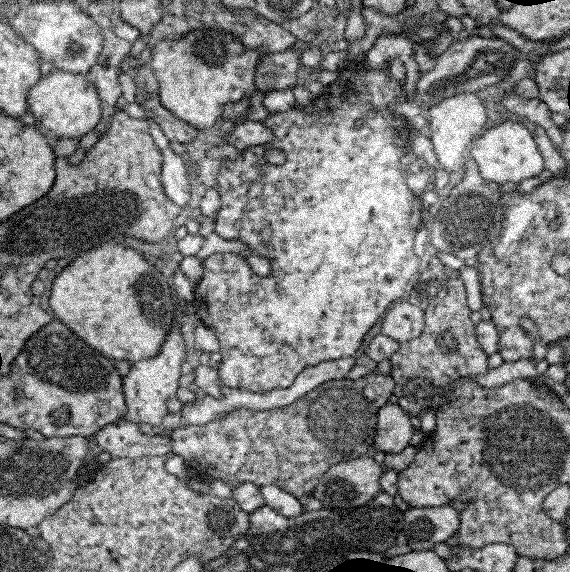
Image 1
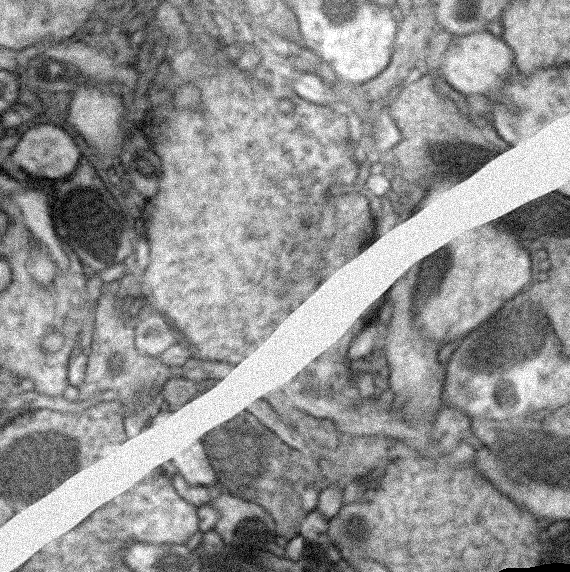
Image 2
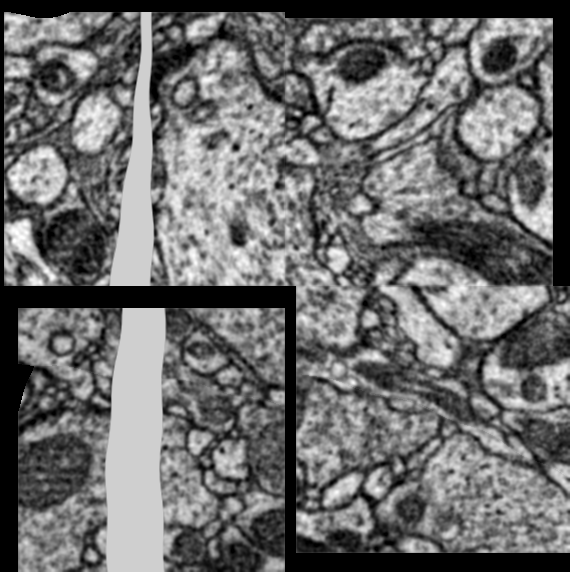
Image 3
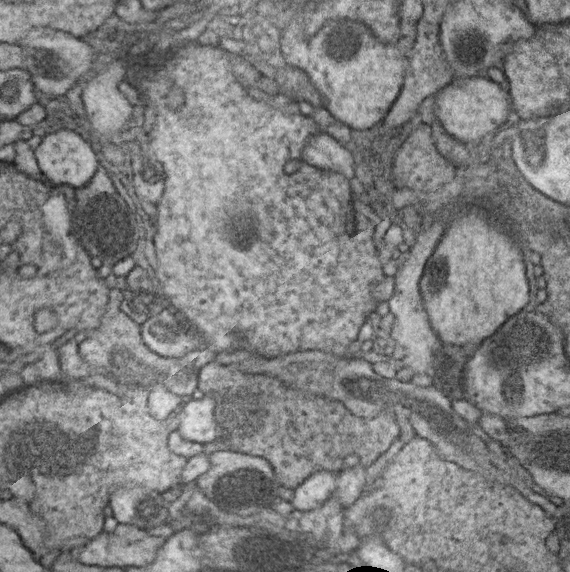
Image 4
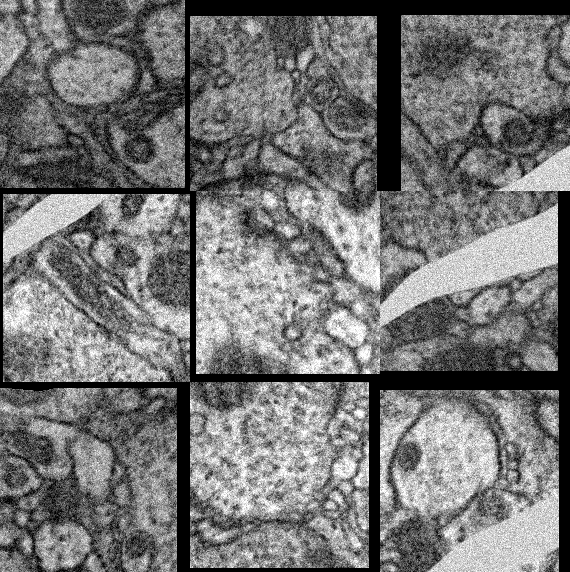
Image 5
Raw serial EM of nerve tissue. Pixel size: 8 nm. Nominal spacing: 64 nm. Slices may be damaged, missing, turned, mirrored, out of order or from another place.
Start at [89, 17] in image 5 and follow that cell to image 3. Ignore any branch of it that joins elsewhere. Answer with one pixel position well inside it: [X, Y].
[513, 34]

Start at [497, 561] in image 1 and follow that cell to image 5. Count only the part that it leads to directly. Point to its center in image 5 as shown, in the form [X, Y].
[485, 163]

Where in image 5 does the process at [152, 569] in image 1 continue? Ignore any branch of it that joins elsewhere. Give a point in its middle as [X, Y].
[45, 347]

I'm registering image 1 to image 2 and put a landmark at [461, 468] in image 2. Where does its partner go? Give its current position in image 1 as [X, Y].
[108, 473]

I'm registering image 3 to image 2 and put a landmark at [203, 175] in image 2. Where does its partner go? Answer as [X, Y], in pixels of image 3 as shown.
[198, 175]

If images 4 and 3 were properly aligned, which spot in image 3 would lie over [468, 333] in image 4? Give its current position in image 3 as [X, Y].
[485, 328]

